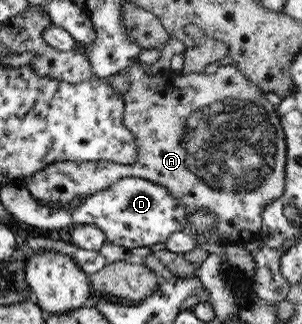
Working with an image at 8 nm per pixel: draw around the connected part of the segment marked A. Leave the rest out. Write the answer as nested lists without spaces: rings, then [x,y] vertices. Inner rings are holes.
[[[229,61],[222,62],[212,74],[203,71],[180,73],[175,77],[171,75],[160,79],[147,74],[138,62],[133,62],[120,72],[129,77],[129,86],[120,96],[124,99],[122,121],[127,131],[133,135],[137,149],[135,162],[119,164],[99,158],[95,161],[49,164],[45,170],[41,169],[25,179],[24,186],[31,197],[49,205],[70,205],[93,192],[108,188],[117,180],[137,177],[161,185],[181,205],[186,219],[184,231],[193,238],[194,243],[197,243],[194,238],[196,233],[187,223],[187,217],[204,210],[217,222],[214,231],[220,233],[216,235],[219,246],[245,246],[250,234],[259,232],[265,205],[279,199],[284,189],[285,138],[277,118],[276,106],[267,101],[265,93],[247,80],[245,74]]]

